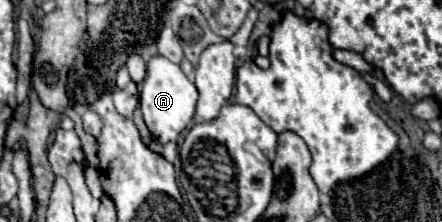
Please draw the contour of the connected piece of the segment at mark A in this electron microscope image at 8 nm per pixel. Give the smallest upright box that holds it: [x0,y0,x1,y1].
[140,56,198,142]

